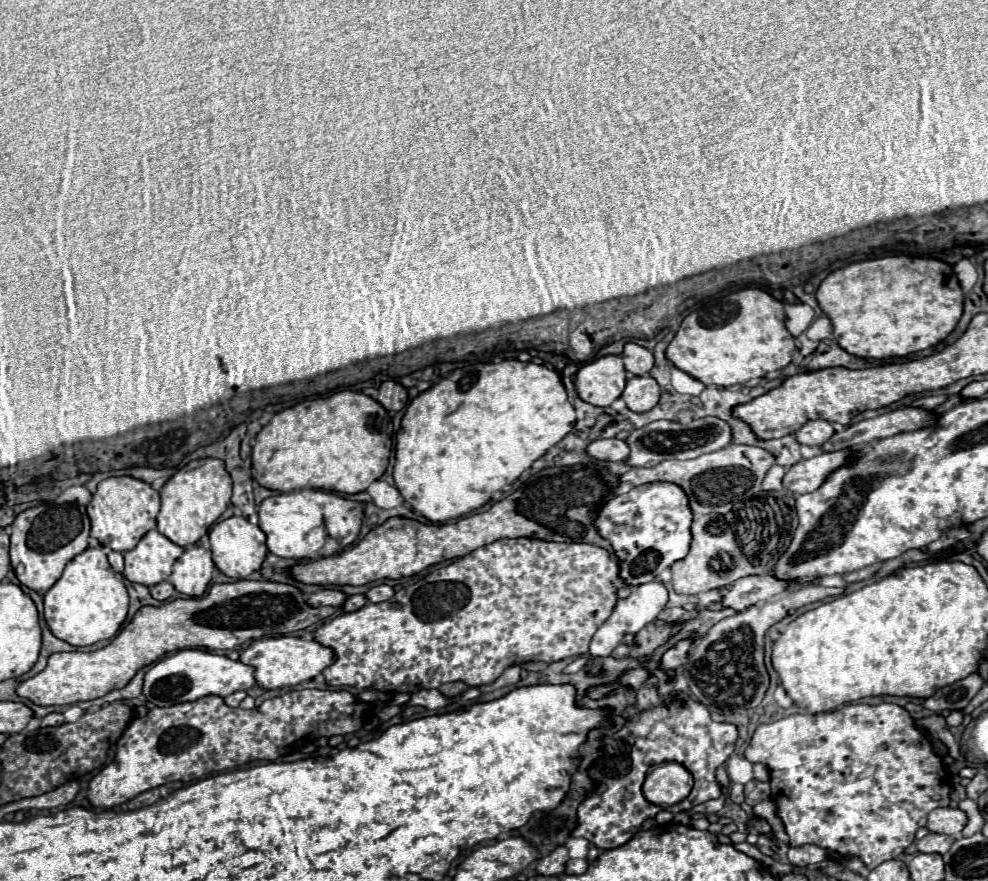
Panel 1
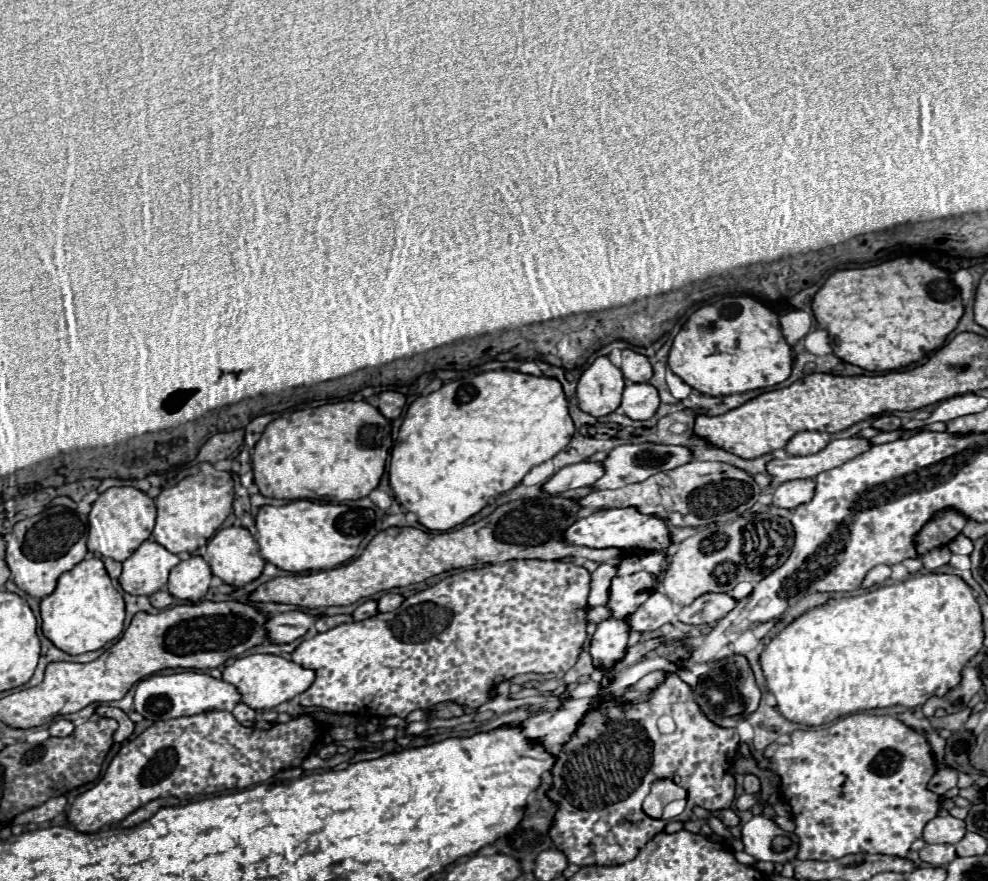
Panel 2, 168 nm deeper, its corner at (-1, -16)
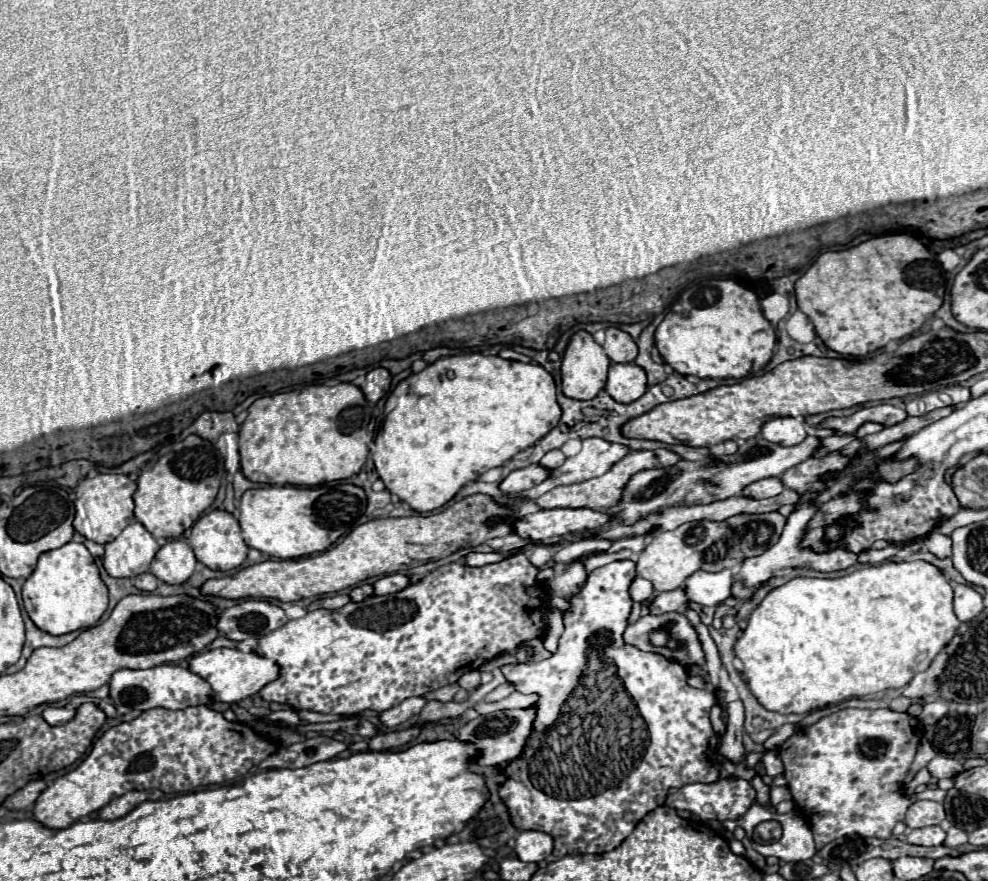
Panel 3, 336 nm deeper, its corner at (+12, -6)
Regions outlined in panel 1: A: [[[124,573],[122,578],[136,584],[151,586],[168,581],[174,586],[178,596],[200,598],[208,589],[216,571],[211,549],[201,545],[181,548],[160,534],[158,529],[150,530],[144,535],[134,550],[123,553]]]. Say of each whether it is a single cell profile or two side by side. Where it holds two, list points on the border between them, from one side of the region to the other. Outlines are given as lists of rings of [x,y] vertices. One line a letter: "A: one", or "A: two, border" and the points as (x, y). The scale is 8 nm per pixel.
A: two, border (186, 548), (173, 563), (170, 575), (167, 578), (168, 580)

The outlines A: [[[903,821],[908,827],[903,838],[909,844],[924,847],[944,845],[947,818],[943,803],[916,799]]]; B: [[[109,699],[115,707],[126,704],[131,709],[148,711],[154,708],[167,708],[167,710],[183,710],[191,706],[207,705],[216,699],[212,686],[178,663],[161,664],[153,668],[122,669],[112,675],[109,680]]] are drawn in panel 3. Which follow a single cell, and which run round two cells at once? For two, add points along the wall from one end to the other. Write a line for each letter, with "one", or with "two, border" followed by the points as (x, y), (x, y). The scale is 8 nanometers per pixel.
A: two, border (943, 826), (940, 824), (926, 825), (908, 829)
B: one

